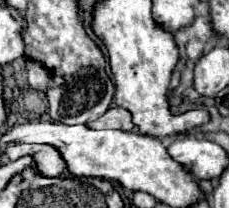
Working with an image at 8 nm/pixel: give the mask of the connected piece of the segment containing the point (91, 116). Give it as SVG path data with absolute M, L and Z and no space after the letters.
M95 67L79 69L79 73L69 77L65 85L49 87L45 91L45 97L49 101L49 117L53 121L59 121L65 125L91 123L91 121L99 119L109 109L113 95L115 95L115 87L111 85L109 75L103 69L95 69Z

